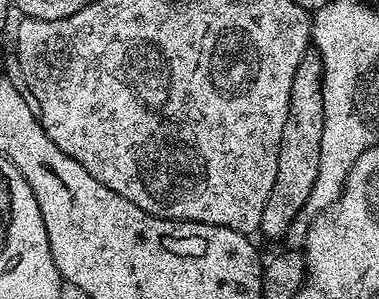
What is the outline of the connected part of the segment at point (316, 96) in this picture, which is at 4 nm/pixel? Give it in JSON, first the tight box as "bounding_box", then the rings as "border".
{"bounding_box":[260,65,323,239],"border":[[[319,65],[310,71],[295,69],[295,81],[291,83],[291,101],[287,109],[287,121],[283,125],[283,137],[279,137],[279,165],[275,169],[275,185],[271,185],[271,197],[263,209],[260,234],[273,239],[281,235],[293,223],[293,218],[306,210],[309,194],[319,173],[319,149],[323,137],[323,69]]]}

